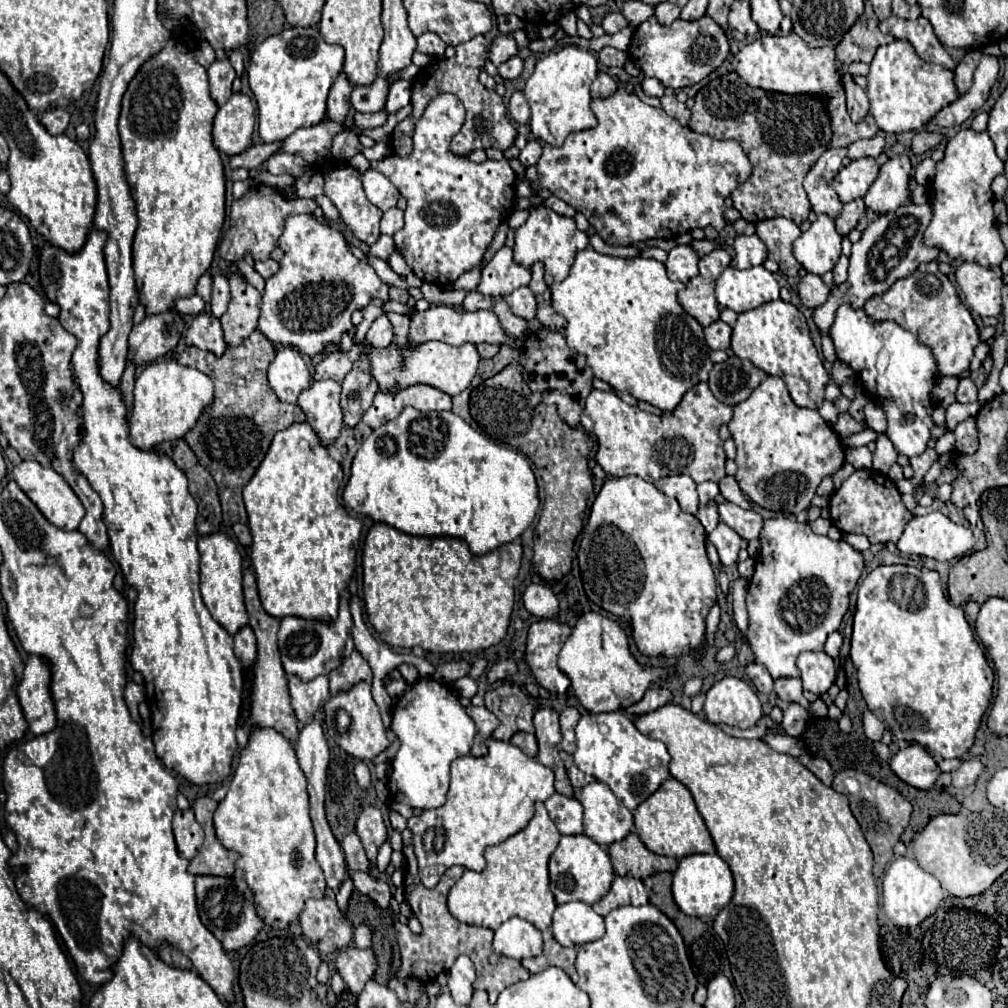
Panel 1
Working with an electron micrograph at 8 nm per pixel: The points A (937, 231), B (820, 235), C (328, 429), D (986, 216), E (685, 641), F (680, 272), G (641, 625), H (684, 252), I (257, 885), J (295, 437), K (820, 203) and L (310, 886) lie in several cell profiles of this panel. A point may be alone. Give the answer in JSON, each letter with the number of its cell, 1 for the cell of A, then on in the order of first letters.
{"A":1,"B":2,"C":3,"D":1,"E":4,"F":5,"G":4,"H":5,"I":6,"J":7,"K":8,"L":6}

